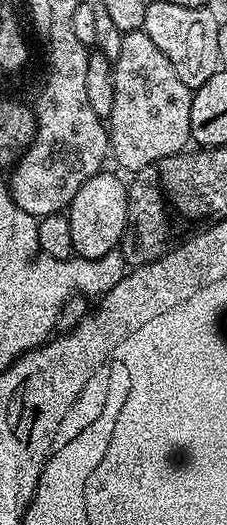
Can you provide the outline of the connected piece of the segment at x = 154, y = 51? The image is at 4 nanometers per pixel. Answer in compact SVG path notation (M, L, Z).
M144 31L128 32L120 42L120 58L113 62L114 93L108 117L109 155L133 174L160 158L175 156L191 143L193 91L180 82L172 62Z

